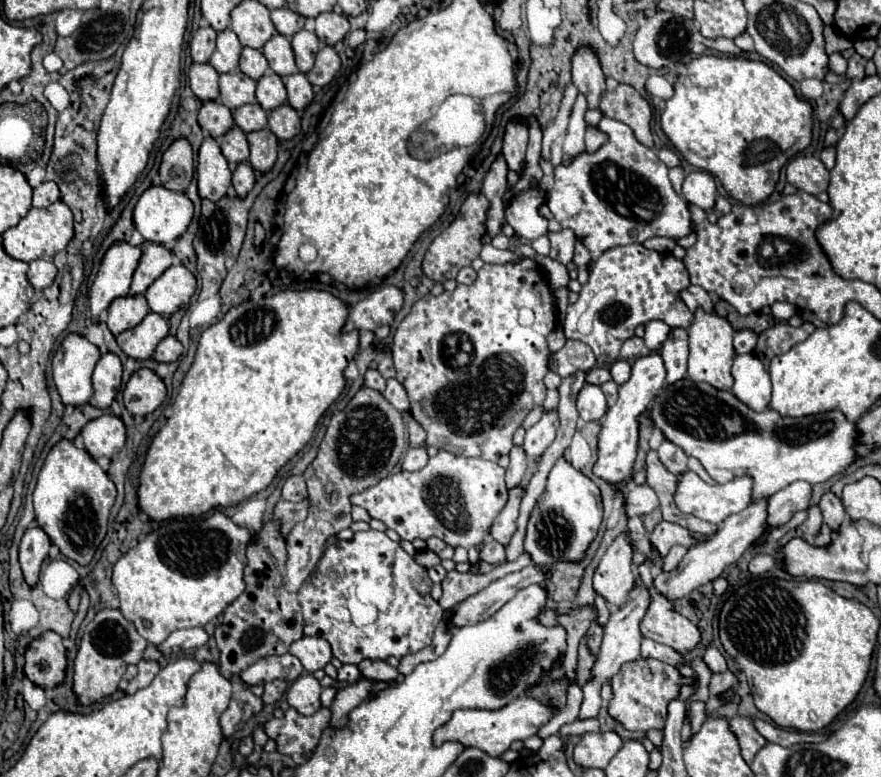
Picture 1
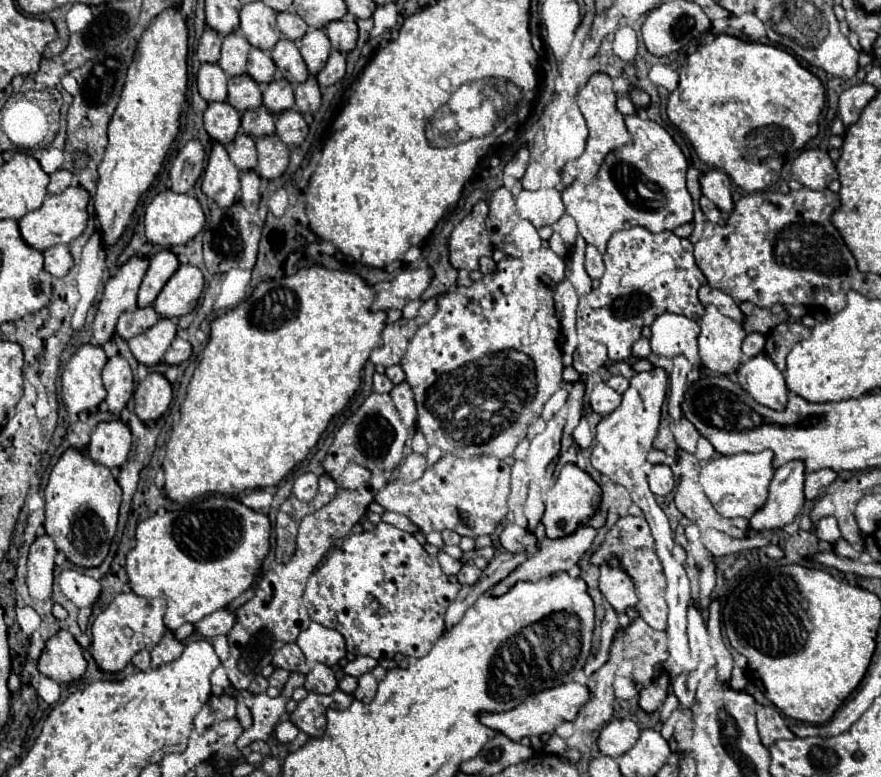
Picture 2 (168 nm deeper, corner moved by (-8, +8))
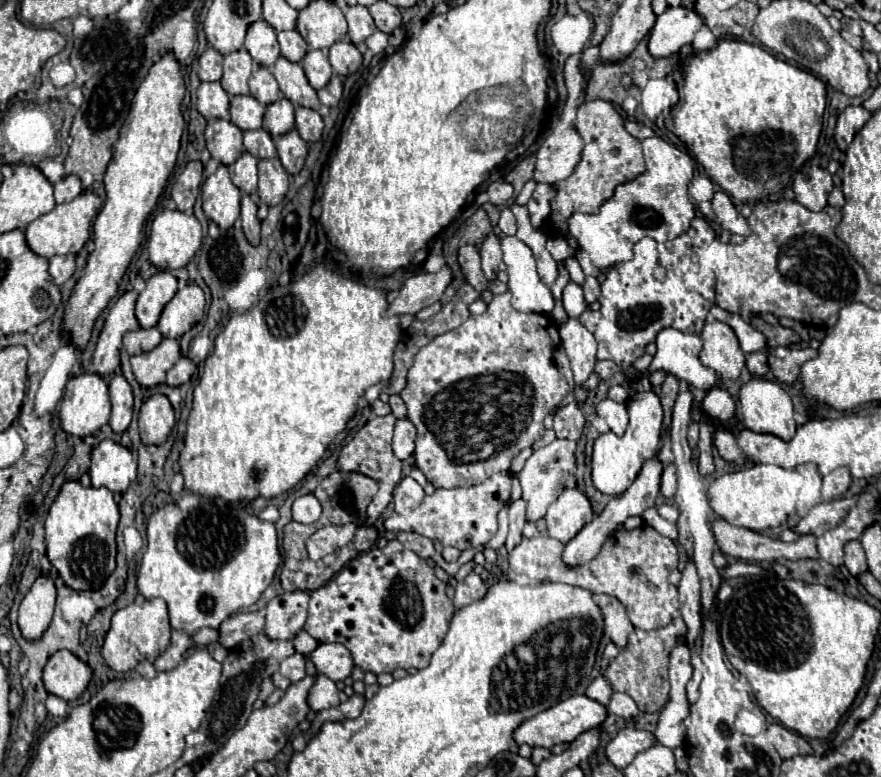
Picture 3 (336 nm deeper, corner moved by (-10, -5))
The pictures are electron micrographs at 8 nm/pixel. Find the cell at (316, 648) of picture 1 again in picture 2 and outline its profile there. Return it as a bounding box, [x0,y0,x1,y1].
[296,623,346,667]

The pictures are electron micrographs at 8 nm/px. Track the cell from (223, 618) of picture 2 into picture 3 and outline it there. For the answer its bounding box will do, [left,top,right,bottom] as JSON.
[220,612,266,648]

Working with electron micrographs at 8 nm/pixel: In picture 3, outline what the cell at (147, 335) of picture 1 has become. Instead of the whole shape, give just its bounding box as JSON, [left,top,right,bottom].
[132,338,180,388]

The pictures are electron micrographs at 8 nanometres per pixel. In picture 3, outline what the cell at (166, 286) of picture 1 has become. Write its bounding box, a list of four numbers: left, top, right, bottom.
[156,286,206,340]

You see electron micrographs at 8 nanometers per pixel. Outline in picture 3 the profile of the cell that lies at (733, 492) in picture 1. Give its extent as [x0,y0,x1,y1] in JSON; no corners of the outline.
[708,464,802,532]

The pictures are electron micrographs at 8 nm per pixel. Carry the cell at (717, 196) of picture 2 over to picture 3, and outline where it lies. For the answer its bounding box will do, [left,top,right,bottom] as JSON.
[712,192,752,236]

